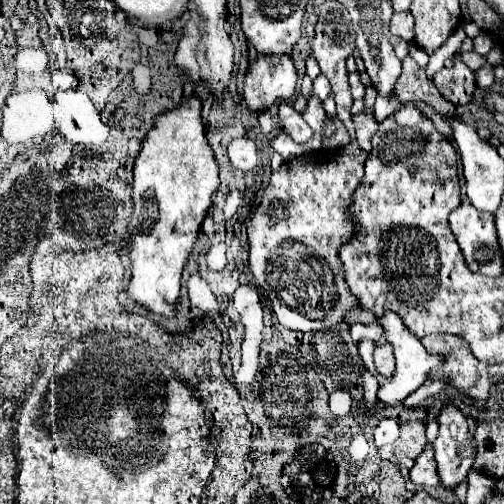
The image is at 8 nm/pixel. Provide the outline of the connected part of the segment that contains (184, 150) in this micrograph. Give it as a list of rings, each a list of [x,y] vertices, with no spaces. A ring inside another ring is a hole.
[[[182,96],[180,104],[172,110],[164,110],[154,118],[150,132],[146,134],[140,154],[134,164],[134,214],[128,226],[132,248],[132,280],[128,286],[130,298],[144,308],[172,316],[178,306],[180,296],[180,276],[188,262],[188,254],[196,244],[198,230],[206,216],[206,210],[212,206],[212,196],[216,194],[220,180],[218,180],[218,162],[210,144],[206,142],[206,130],[202,124],[202,102],[198,96]]]

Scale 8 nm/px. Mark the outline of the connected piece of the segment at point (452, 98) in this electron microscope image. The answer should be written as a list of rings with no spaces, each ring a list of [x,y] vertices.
[[[456,58],[456,64],[452,68],[438,70],[432,76],[432,82],[438,92],[456,106],[466,106],[476,90],[476,76],[466,64],[462,64],[460,58]]]

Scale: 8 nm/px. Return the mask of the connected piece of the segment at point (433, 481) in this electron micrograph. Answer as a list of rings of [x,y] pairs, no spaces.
[[[428,450],[428,452],[422,452],[412,470],[410,470],[410,480],[418,486],[438,486],[440,484],[440,478],[436,474],[436,460],[434,460],[434,452]]]

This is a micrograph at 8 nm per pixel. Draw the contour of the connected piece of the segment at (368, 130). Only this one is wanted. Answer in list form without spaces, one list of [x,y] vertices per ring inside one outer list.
[[[354,114],[354,116],[352,116],[352,122],[354,122],[358,146],[366,152],[368,148],[372,148],[372,146],[370,146],[370,140],[372,140],[372,134],[376,132],[378,122],[374,120],[372,114]]]

